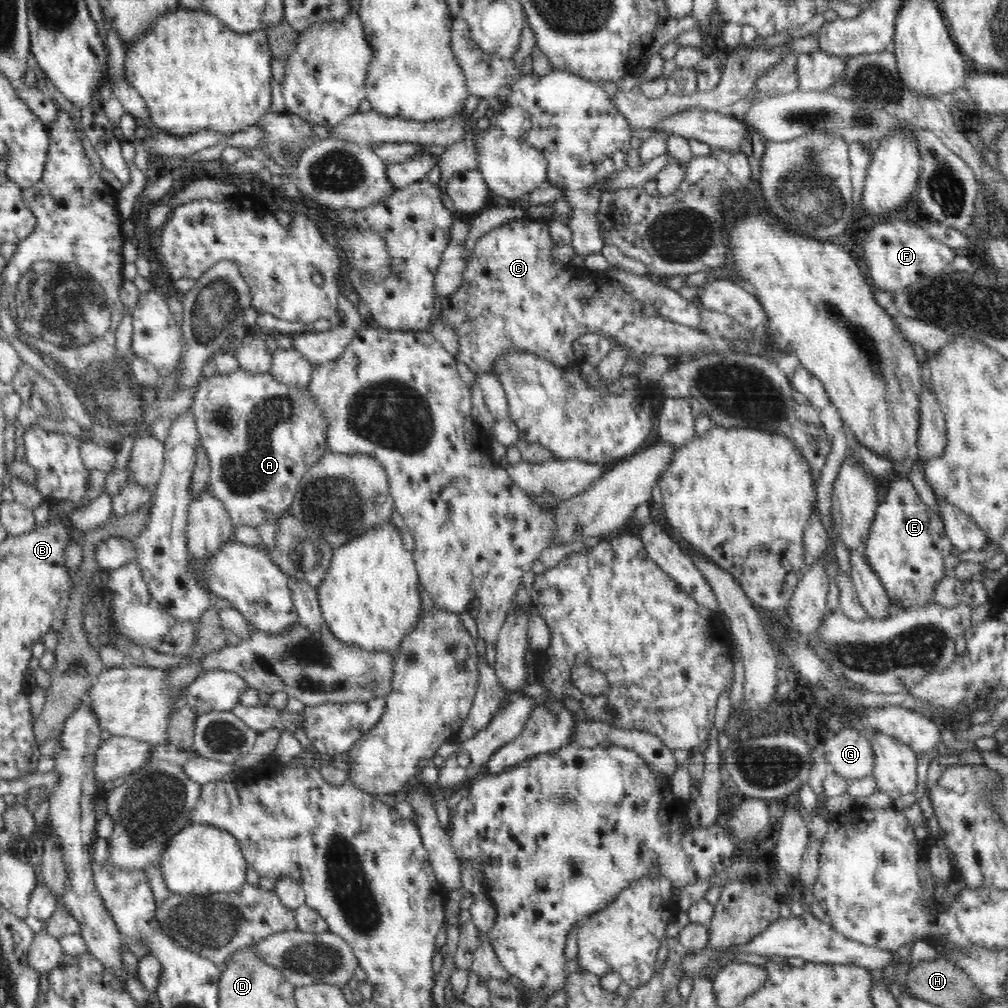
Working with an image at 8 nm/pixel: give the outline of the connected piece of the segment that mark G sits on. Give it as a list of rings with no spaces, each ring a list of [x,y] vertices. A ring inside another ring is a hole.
[[[844,728],[834,737],[826,738],[825,759],[833,767],[834,772],[847,779],[859,779],[873,772],[874,755],[868,739],[855,728]]]

